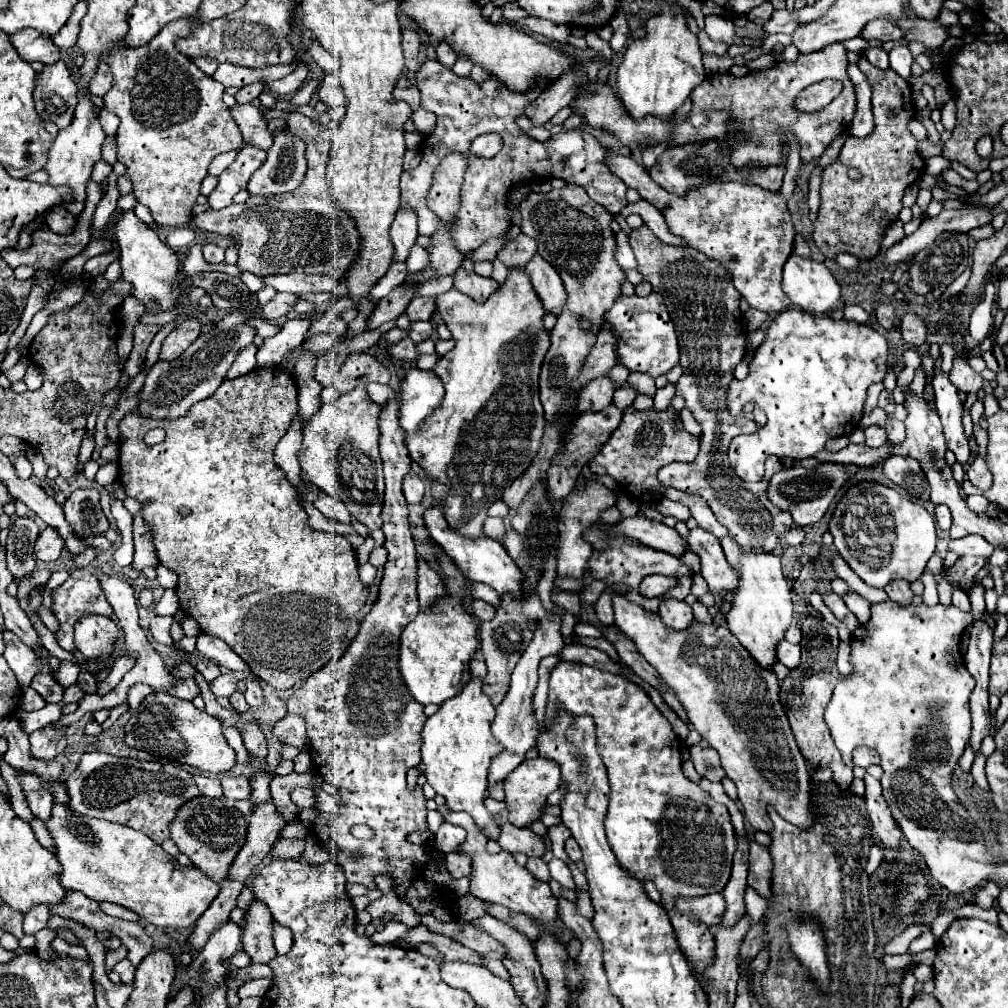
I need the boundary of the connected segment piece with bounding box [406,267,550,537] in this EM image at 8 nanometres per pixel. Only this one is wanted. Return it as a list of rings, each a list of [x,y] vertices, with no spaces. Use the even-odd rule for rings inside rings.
[[[512,267],[508,271],[508,277],[506,281],[496,289],[496,293],[492,293],[492,297],[488,297],[488,301],[484,301],[482,305],[472,305],[472,299],[470,297],[464,297],[464,293],[460,293],[458,289],[450,289],[446,293],[440,293],[436,297],[436,307],[438,307],[438,313],[440,317],[444,319],[444,323],[448,325],[450,333],[452,333],[452,339],[456,341],[456,347],[446,353],[444,357],[438,359],[436,367],[434,367],[434,373],[438,375],[438,379],[444,383],[444,389],[446,389],[446,395],[444,395],[444,401],[442,405],[434,411],[432,417],[428,417],[428,421],[424,421],[422,425],[422,431],[420,433],[408,433],[406,435],[406,445],[408,445],[408,451],[410,451],[410,457],[412,461],[416,461],[420,467],[426,469],[426,473],[446,485],[450,485],[450,495],[444,499],[444,513],[446,513],[446,519],[450,523],[450,527],[454,527],[456,531],[460,531],[462,535],[468,535],[468,537],[478,537],[482,535],[482,521],[486,519],[486,511],[488,511],[488,505],[492,505],[494,501],[498,501],[504,493],[504,489],[516,479],[520,477],[520,473],[524,473],[524,469],[528,469],[528,465],[532,465],[532,457],[540,451],[540,441],[542,441],[542,435],[544,435],[544,411],[542,411],[542,405],[540,405],[540,399],[538,399],[538,375],[540,375],[540,365],[544,361],[544,355],[550,347],[550,331],[544,327],[544,315],[546,315],[546,309],[538,297],[538,293],[534,291],[532,283],[530,283],[530,277],[526,273],[524,267]]]

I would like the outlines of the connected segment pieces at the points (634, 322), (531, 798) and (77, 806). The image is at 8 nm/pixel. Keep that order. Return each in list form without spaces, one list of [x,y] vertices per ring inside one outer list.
[[[650,293],[648,297],[620,295],[612,309],[604,315],[604,323],[612,325],[612,329],[616,331],[620,339],[618,361],[622,361],[630,371],[642,371],[650,373],[652,377],[658,377],[678,363],[678,335],[664,305],[664,297],[660,297],[660,293]]]
[[[534,757],[534,759],[526,759],[522,761],[506,779],[504,779],[504,793],[506,793],[506,803],[508,803],[508,811],[510,817],[508,821],[518,825],[518,827],[526,827],[530,821],[540,819],[542,815],[542,807],[546,803],[546,797],[556,791],[560,787],[560,767],[556,765],[556,761],[550,761],[546,757]]]
[[[106,753],[82,755],[80,765],[72,775],[68,775],[64,785],[70,799],[68,803],[76,813],[132,827],[146,833],[156,843],[170,837],[168,825],[174,819],[176,809],[184,801],[200,795],[192,775],[172,763],[164,765],[160,761],[122,759]]]

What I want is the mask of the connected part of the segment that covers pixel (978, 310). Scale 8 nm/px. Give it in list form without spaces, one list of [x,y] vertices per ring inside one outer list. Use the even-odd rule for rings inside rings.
[[[987,281],[985,284],[984,299],[974,307],[970,316],[968,333],[977,342],[982,342],[987,338],[994,325],[992,307],[995,294],[995,287],[991,287],[991,282]]]

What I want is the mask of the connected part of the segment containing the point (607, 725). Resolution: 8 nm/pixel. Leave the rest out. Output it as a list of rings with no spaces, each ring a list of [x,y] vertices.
[[[560,661],[556,667],[550,669],[550,689],[548,689],[548,705],[546,705],[546,721],[552,721],[558,717],[560,711],[566,711],[570,713],[572,717],[580,717],[580,715],[590,715],[596,723],[596,739],[598,739],[598,751],[602,753],[602,761],[606,765],[606,771],[608,771],[608,779],[610,779],[610,807],[608,807],[608,843],[616,855],[616,859],[620,861],[620,865],[624,869],[628,869],[630,873],[636,873],[636,877],[640,881],[654,881],[660,895],[662,895],[662,905],[666,907],[670,919],[672,919],[672,927],[676,931],[676,937],[678,937],[678,943],[680,943],[680,949],[684,951],[686,959],[692,963],[692,971],[696,975],[696,979],[702,983],[700,979],[700,971],[712,963],[712,957],[714,957],[714,935],[710,933],[710,927],[708,925],[702,925],[696,917],[688,917],[688,915],[682,915],[682,913],[676,913],[674,909],[674,899],[678,895],[684,895],[684,897],[696,897],[696,895],[706,895],[706,893],[714,893],[714,891],[722,891],[728,883],[728,877],[730,877],[730,871],[732,871],[732,855],[734,855],[734,849],[736,849],[736,837],[734,837],[734,827],[730,823],[730,813],[724,805],[716,803],[698,783],[692,783],[688,777],[684,777],[682,773],[682,757],[680,757],[680,739],[678,735],[672,731],[672,725],[668,723],[668,719],[656,709],[656,705],[652,703],[652,699],[646,695],[646,691],[642,687],[638,687],[636,683],[628,681],[624,675],[616,675],[616,673],[608,673],[608,671],[602,671],[602,669],[596,669],[596,667],[590,667],[590,665],[582,665],[582,663],[568,663],[568,661]]]

